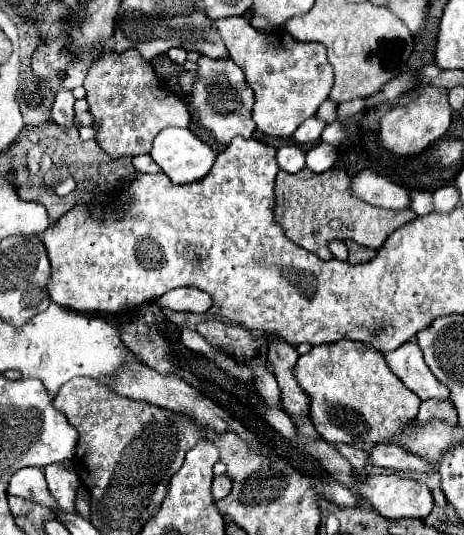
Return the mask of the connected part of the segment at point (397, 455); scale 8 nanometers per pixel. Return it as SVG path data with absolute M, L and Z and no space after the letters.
M379 443L375 445L371 451L369 451L369 461L373 465L379 465L379 467L391 467L391 469L399 469L399 471L423 471L423 473L429 473L433 471L433 467L417 457L417 455L411 455L409 451L393 445L393 443Z

